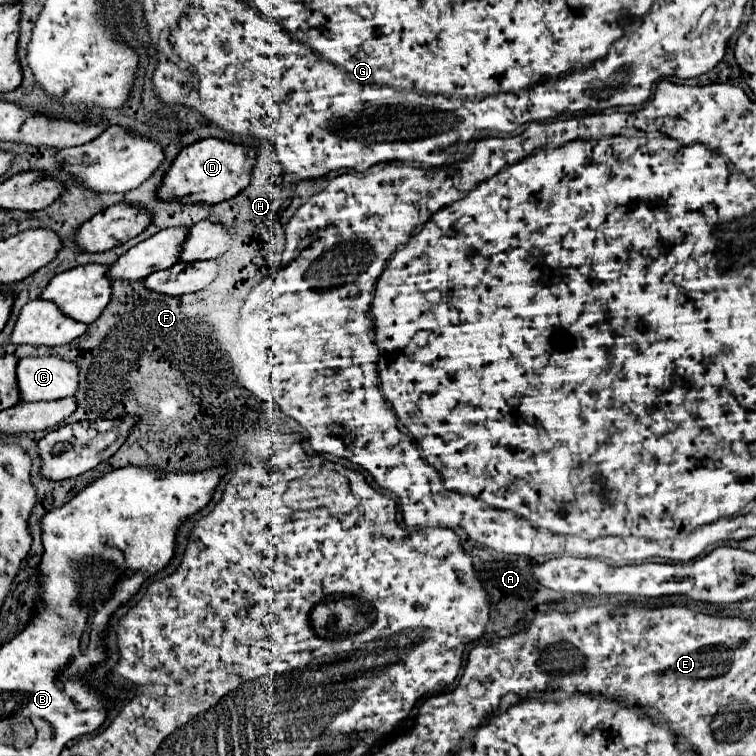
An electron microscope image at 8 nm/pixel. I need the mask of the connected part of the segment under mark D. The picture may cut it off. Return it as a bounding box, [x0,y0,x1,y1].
[159,138,259,204]

